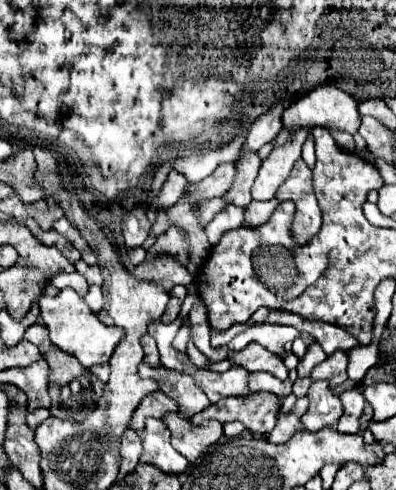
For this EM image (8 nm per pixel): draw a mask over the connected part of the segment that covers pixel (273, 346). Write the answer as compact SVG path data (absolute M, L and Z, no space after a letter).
M253 324L249 330L237 334L231 342L227 342L227 348L233 352L243 350L247 344L257 342L261 344L265 350L269 350L273 356L281 358L288 369L294 369L299 363L299 358L285 350L285 344L291 344L295 338L305 340L307 348L315 342L315 338L307 332L299 332L297 328L291 326L281 326L281 324Z

